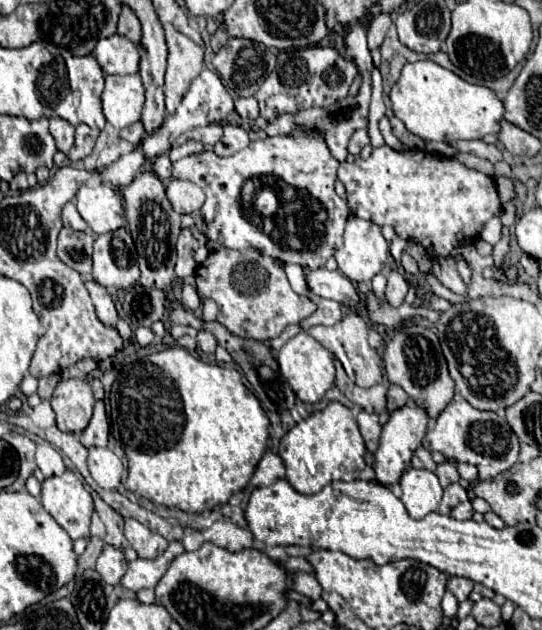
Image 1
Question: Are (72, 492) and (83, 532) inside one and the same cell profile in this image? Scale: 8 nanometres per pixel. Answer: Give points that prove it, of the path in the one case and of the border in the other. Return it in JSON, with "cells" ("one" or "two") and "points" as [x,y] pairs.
{"cells":"one","points":[[77,514]]}

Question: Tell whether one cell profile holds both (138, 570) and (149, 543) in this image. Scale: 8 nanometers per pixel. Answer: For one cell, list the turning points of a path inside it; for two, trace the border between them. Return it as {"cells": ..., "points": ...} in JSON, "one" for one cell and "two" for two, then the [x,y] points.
{"cells":"two","points":[[138,557],[155,559],[157,558],[157,556],[162,556],[163,552],[165,552],[167,546],[169,546],[170,544]]}

